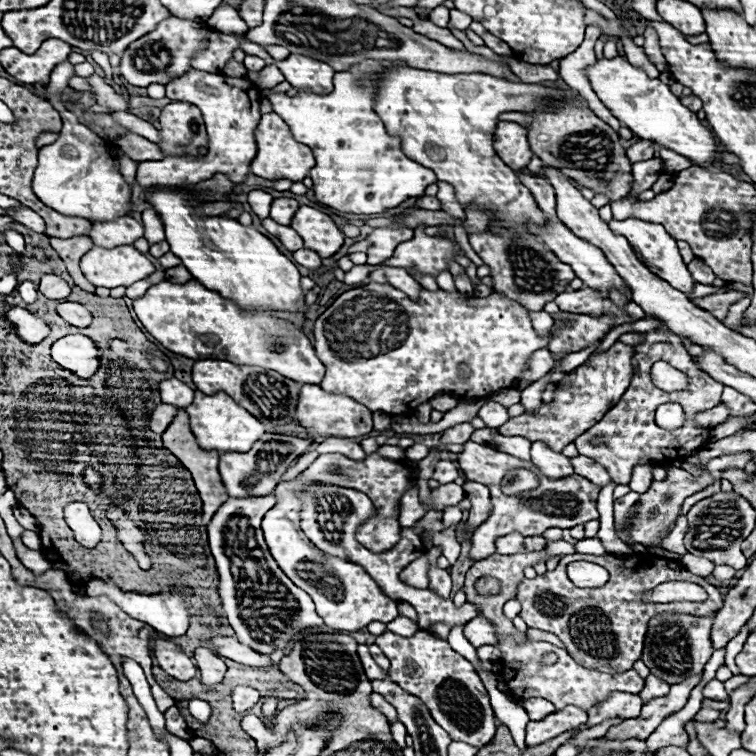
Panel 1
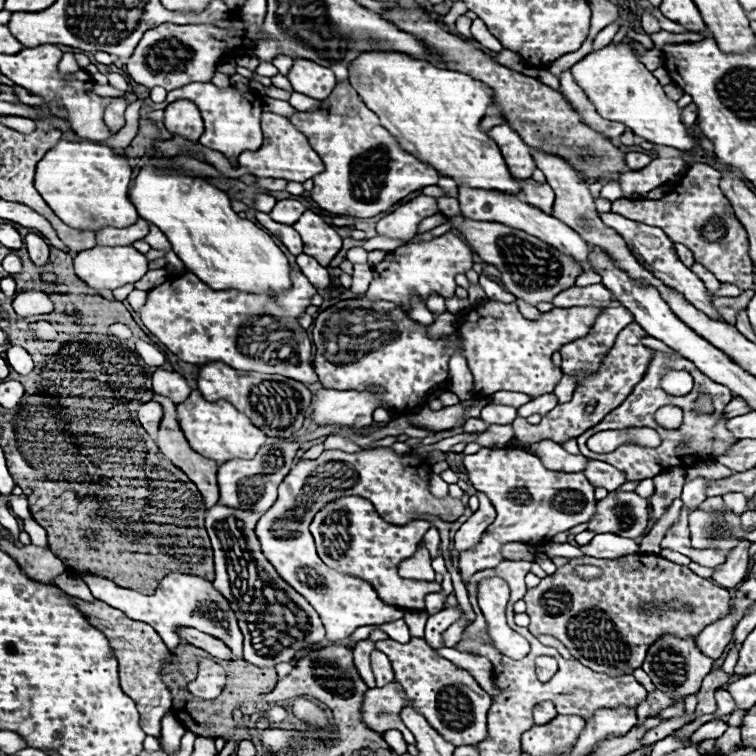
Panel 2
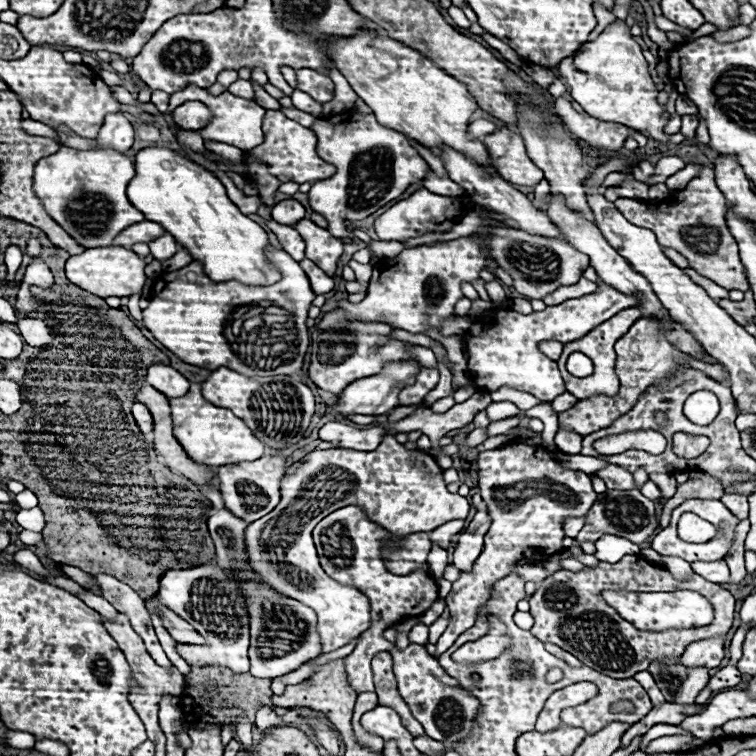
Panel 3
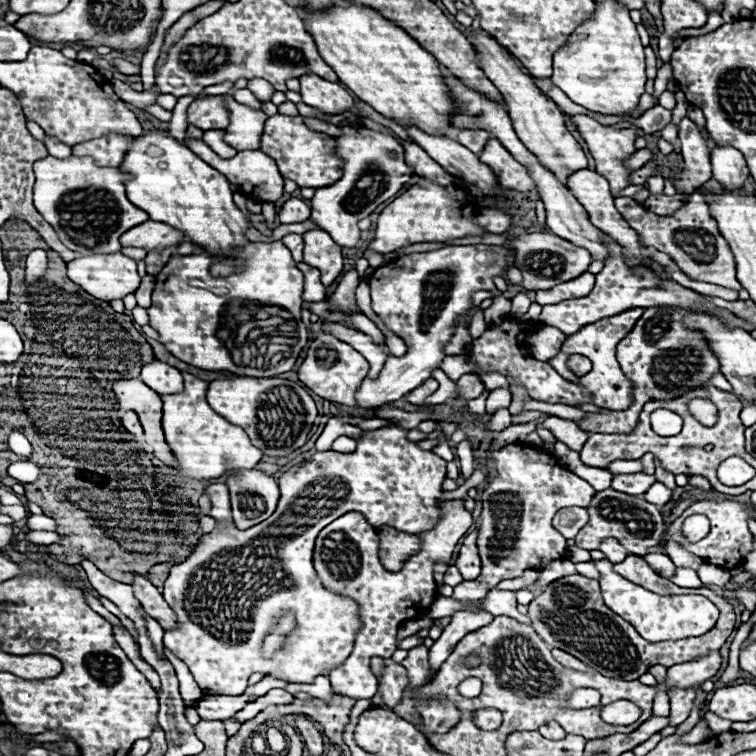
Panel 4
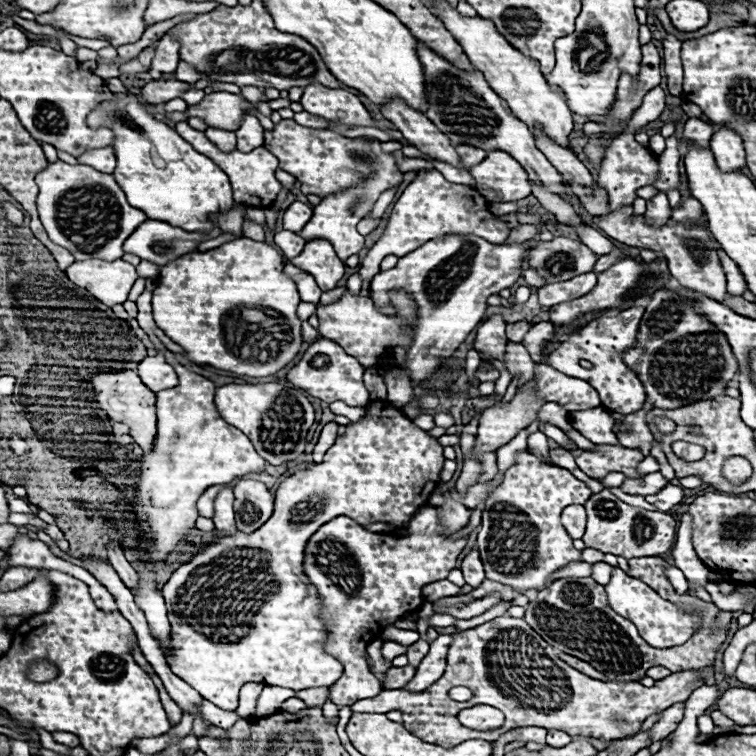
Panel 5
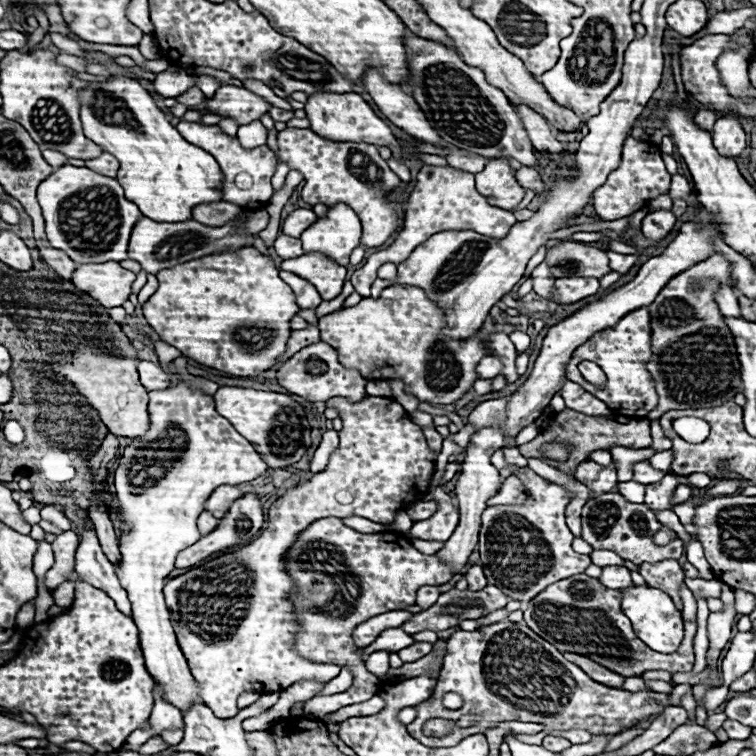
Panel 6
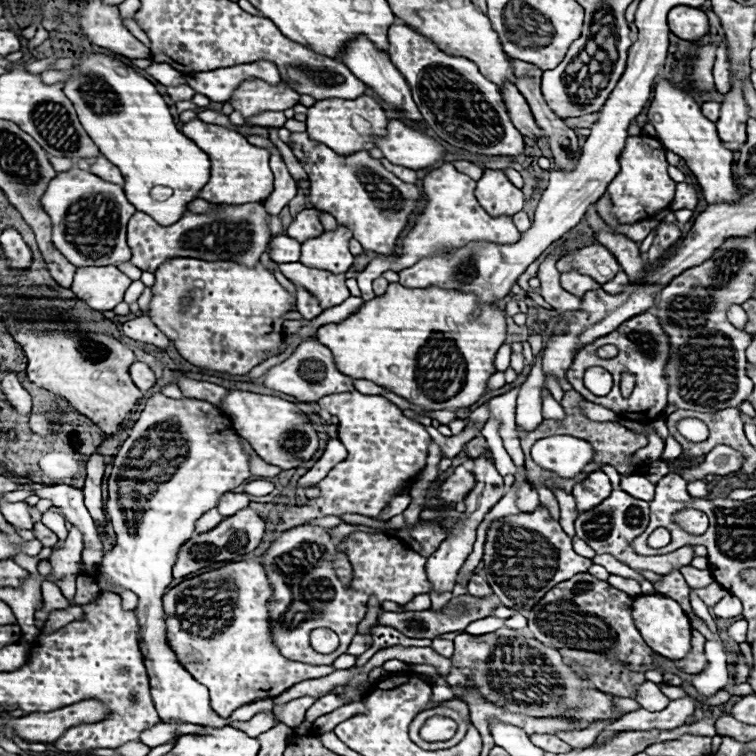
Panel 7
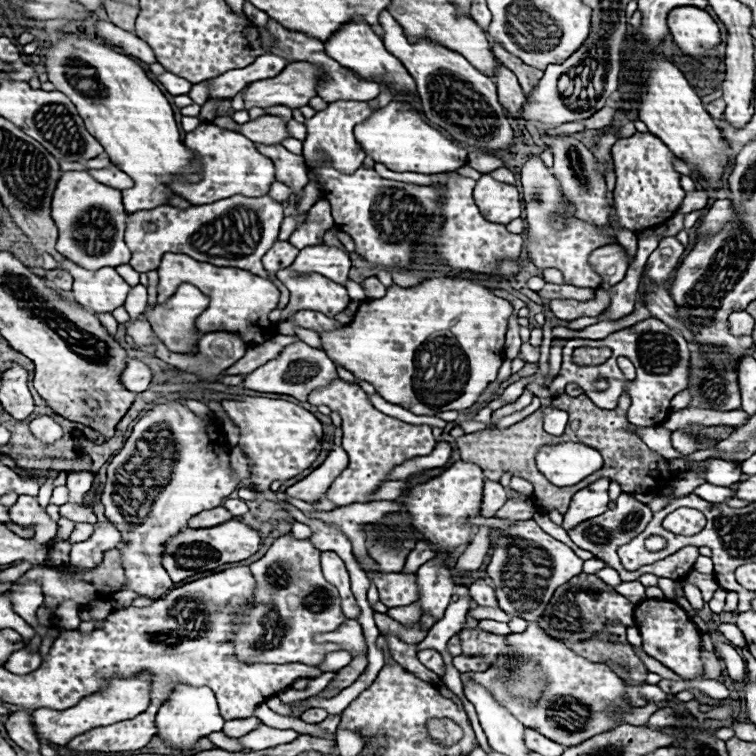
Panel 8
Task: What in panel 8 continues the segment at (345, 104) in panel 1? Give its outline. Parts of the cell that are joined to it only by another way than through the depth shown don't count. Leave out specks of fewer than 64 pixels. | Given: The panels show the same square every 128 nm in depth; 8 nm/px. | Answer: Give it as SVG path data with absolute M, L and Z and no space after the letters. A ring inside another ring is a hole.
M322 244L300 250L290 270L294 270L294 274L324 274L326 278L344 286L348 282L350 264L348 252Z

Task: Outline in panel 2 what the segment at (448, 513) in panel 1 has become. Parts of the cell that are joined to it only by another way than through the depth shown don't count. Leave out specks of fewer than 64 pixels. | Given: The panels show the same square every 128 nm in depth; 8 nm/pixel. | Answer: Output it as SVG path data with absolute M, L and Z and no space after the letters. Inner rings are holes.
M432 473L430 475L430 491L438 498L443 498L448 494L448 484L444 482L439 475Z

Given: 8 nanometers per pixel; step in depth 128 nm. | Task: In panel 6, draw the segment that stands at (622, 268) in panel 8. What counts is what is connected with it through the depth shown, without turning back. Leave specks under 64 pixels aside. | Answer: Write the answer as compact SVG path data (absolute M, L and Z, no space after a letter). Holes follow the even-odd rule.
M560 242L558 246L548 250L546 260L556 278L562 276L602 278L612 272L606 252L582 242Z

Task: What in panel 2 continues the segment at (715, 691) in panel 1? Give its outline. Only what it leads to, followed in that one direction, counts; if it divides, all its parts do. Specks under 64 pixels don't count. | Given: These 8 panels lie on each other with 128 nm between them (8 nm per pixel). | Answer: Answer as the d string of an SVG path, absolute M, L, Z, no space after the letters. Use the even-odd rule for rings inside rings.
M716 690L716 704L718 704L718 710L714 712L716 720L722 720L726 714L732 714L736 710L736 702L726 690Z

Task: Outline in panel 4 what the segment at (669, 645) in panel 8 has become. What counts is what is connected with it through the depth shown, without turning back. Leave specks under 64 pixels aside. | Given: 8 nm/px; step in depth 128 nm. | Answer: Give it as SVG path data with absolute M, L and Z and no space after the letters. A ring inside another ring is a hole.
M596 560L596 566L602 574L600 588L604 602L610 610L630 622L644 640L648 642L664 642L664 640L682 640L690 636L706 634L714 622L718 620L718 608L704 596L660 596L654 594L614 572L614 564L608 560Z

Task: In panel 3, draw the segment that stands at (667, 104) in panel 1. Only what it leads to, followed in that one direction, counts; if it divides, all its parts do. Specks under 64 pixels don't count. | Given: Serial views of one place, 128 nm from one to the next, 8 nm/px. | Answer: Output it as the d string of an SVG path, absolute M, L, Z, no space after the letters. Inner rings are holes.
M614 20L596 40L582 44L576 54L562 58L558 72L570 88L572 98L580 102L590 116L606 122L618 122L660 142L668 142L668 134L662 130L666 124L666 120L662 120L664 106L656 102L658 90L648 74L648 62L624 20Z

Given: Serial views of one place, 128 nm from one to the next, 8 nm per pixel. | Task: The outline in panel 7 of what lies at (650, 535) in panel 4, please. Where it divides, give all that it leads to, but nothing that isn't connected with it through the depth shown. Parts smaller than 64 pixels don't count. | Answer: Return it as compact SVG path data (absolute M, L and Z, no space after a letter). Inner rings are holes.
M612 490L612 494L606 498L606 502L602 502L594 510L588 510L586 514L580 514L576 518L574 530L576 530L576 536L580 540L584 540L596 554L612 554L620 562L624 562L626 566L630 566L634 570L650 570L656 574L670 574L672 570L680 570L682 566L688 566L695 557L691 546L684 546L668 554L647 557L634 554L630 550L630 542L646 530L648 514L650 514L648 502L638 500L622 490Z

